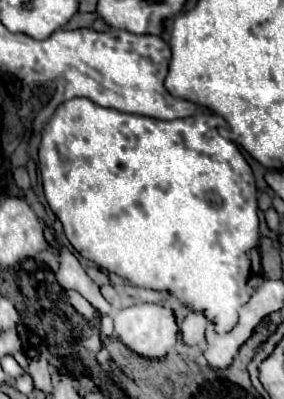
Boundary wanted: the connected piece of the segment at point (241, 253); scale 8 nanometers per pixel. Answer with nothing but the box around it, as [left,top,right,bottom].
[39,97,261,331]

